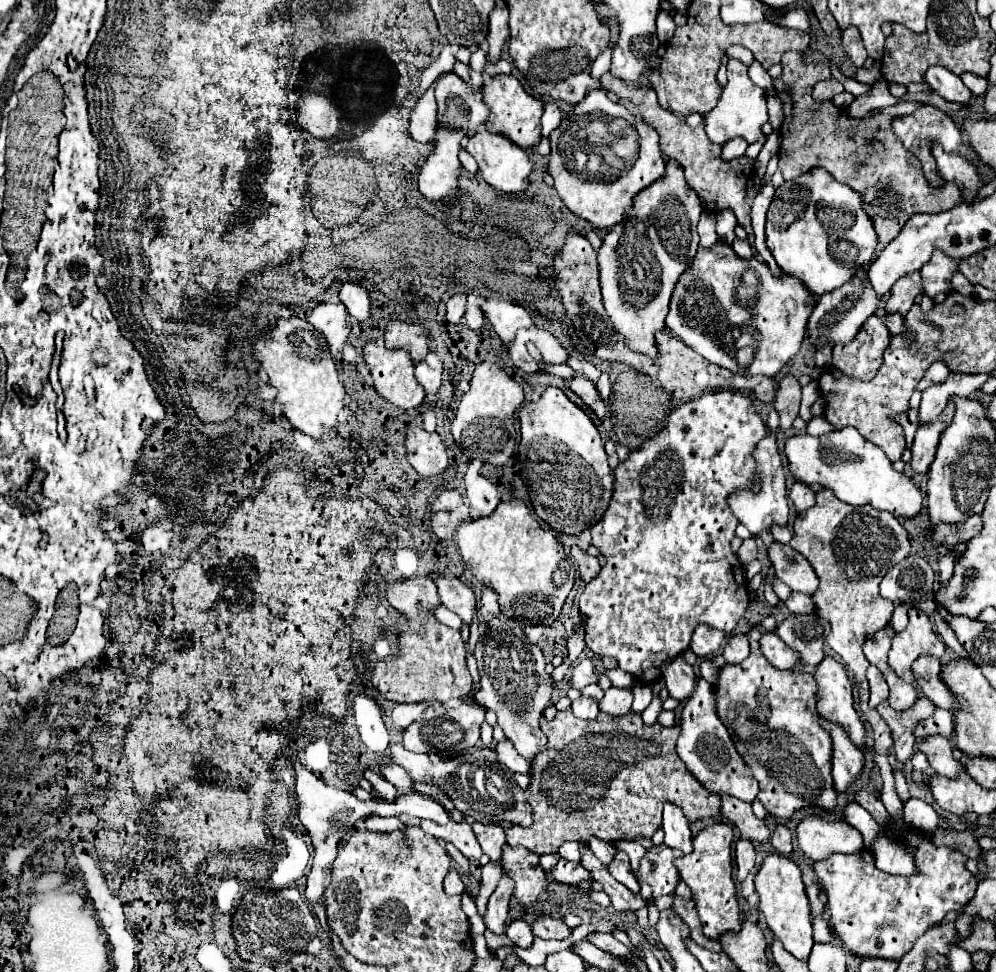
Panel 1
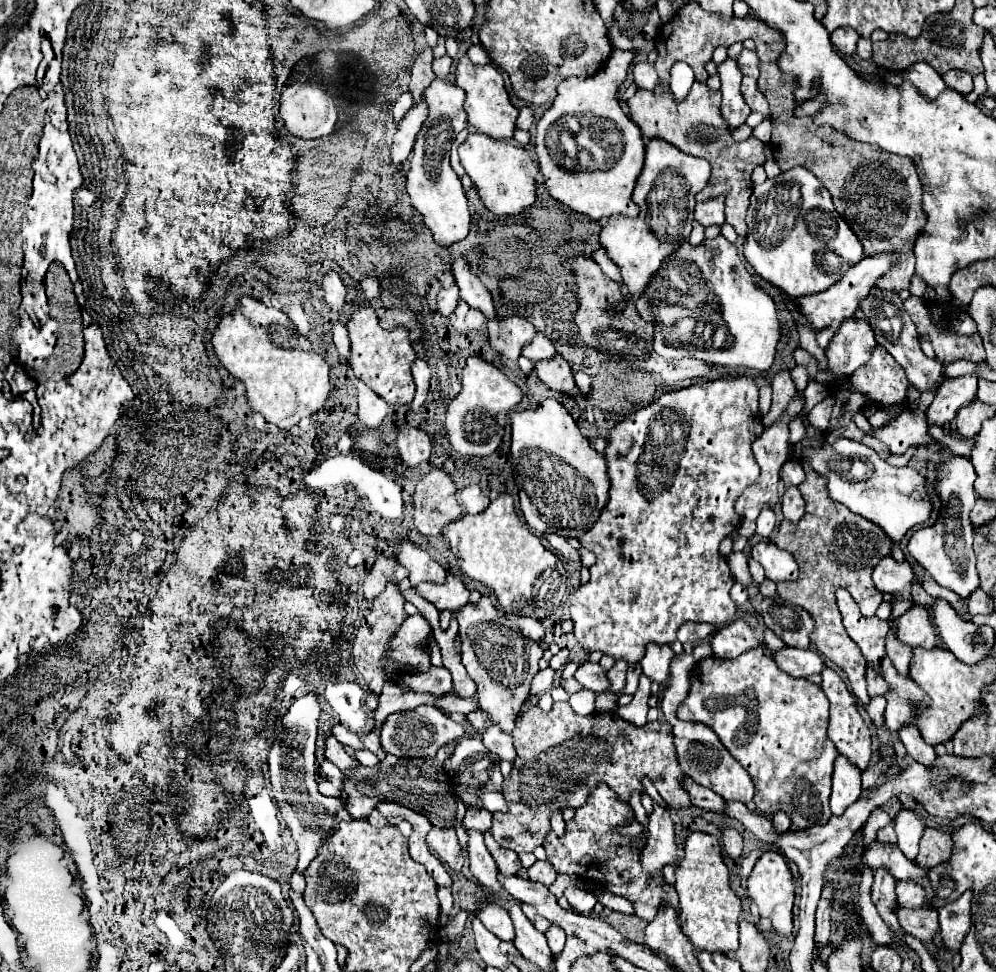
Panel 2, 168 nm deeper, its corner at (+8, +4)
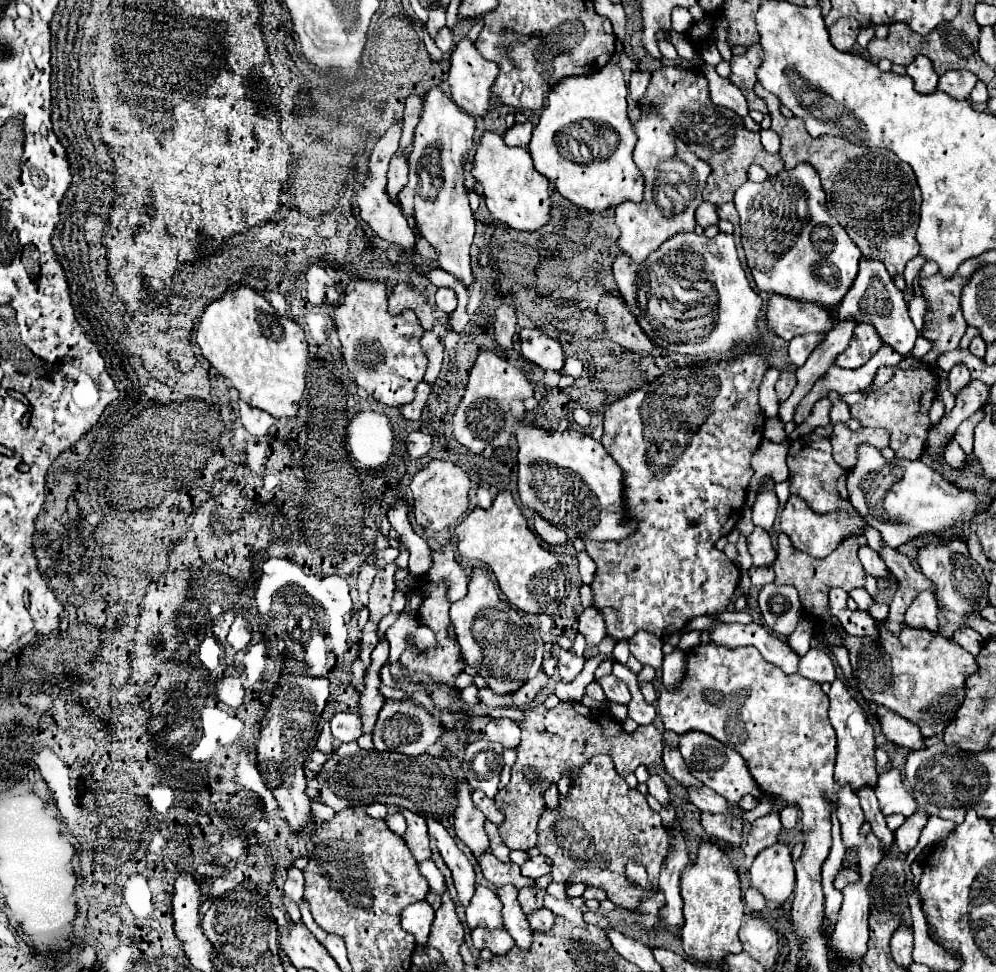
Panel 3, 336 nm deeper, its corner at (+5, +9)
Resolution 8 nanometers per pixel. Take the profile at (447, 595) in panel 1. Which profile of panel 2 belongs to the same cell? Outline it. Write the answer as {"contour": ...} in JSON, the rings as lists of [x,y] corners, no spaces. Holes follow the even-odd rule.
{"contour":[[[402,543],[398,547],[398,561],[410,571],[408,579],[412,583],[412,587],[420,585],[422,581],[442,583],[448,577],[448,571],[442,565],[438,565],[426,551],[422,551],[410,543]]]}

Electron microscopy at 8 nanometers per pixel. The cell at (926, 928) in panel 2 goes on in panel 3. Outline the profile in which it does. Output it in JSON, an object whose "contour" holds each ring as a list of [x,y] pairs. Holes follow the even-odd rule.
{"contour":[[[841,868],[841,870],[837,872],[837,876],[835,876],[833,886],[835,886],[837,890],[843,890],[849,882],[855,882],[855,880],[859,880],[859,874],[857,874],[853,868]]]}

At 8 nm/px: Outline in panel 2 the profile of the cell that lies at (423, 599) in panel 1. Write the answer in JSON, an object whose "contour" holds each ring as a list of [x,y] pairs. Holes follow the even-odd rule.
{"contour":[[[380,557],[364,581],[364,597],[372,601],[386,589],[388,583],[400,583],[404,577],[406,569],[402,565],[396,565],[394,559]]]}

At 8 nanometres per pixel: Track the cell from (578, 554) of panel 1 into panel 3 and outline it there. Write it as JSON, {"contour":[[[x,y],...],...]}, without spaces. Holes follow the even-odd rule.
{"contour":[[[533,514],[533,530],[537,532],[537,536],[547,542],[547,544],[563,544],[567,540],[565,532],[561,532],[559,528],[555,528],[553,524],[549,524],[547,520],[543,520],[539,514]]]}

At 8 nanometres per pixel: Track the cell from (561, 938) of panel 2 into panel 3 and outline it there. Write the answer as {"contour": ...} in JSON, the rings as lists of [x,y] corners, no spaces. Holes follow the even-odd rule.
{"contour":[[[539,908],[537,912],[527,914],[527,920],[529,920],[529,924],[531,924],[533,930],[537,930],[537,932],[547,932],[547,930],[551,930],[551,926],[553,926],[555,914],[553,914],[551,910],[547,910],[547,908]]]}

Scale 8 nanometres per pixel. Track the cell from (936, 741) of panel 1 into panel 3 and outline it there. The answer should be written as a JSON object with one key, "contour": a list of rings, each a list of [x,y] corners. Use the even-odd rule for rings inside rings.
{"contour":[[[885,620],[877,622],[877,630],[881,634],[877,640],[845,636],[857,690],[865,700],[879,704],[875,714],[881,732],[889,742],[907,750],[921,750],[923,736],[941,736],[947,724],[955,718],[965,696],[965,678],[977,670],[975,658],[961,650],[953,640],[943,638],[939,632],[903,628],[899,636],[893,636]]]}

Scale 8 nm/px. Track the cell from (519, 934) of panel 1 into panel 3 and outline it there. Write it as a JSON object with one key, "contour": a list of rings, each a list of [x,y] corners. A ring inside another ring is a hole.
{"contour":[[[485,886],[475,888],[475,894],[473,894],[465,912],[467,912],[467,926],[471,930],[477,926],[489,928],[489,930],[503,926],[501,902],[495,896],[495,892],[485,888]]]}

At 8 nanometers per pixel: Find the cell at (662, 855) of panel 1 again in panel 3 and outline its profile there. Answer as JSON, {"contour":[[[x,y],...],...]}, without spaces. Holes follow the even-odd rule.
{"contour":[[[651,774],[649,780],[647,780],[647,788],[649,788],[649,794],[655,796],[661,804],[667,804],[669,802],[669,794],[667,794],[667,786],[663,782],[663,778],[659,774]]]}

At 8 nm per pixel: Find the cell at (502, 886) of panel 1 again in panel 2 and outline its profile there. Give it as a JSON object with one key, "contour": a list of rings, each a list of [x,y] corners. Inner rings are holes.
{"contour":[[[468,833],[468,857],[470,857],[470,871],[472,875],[490,891],[500,891],[502,887],[498,885],[498,867],[494,865],[492,855],[488,853],[484,845],[482,833]]]}

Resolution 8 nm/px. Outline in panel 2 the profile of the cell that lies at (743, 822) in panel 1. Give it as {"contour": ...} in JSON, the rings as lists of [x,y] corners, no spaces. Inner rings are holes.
{"contour":[[[690,777],[684,779],[684,787],[690,793],[692,803],[696,807],[702,807],[702,809],[708,809],[708,811],[724,815],[724,811],[726,811],[726,799],[724,797],[718,797],[718,793],[714,793],[712,789],[694,783]]]}

